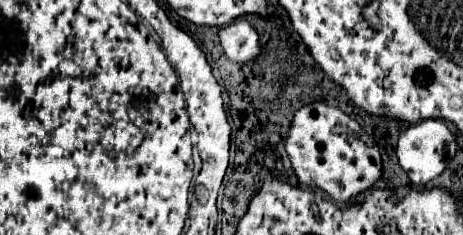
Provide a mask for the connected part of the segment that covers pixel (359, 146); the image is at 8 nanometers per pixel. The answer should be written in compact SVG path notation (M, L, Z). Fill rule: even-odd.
M313 101L293 115L285 151L303 185L319 189L343 205L349 205L381 179L381 153L373 137L369 137L363 127L341 109L325 103Z

